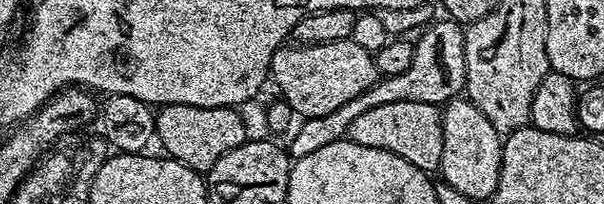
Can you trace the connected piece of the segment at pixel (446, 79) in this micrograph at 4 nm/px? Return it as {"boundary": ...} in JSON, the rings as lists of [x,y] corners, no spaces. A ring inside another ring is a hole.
{"boundary":[[[451,19],[433,20],[415,38],[410,67],[402,71],[402,75],[380,77],[362,95],[350,99],[338,111],[330,111],[330,115],[305,117],[295,126],[296,134],[292,137],[290,153],[293,158],[305,157],[318,151],[318,147],[326,147],[326,143],[341,140],[347,134],[350,123],[358,119],[358,115],[371,111],[373,107],[382,107],[382,103],[430,103],[441,107],[461,96],[465,92],[466,83],[466,43],[464,42],[465,26]]]}

